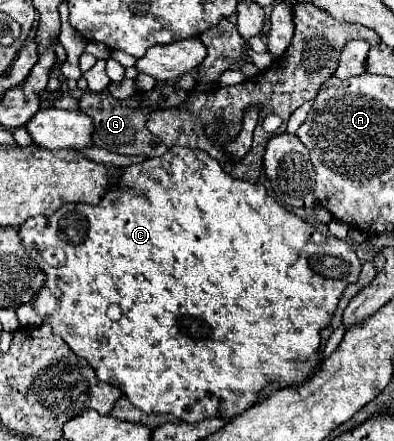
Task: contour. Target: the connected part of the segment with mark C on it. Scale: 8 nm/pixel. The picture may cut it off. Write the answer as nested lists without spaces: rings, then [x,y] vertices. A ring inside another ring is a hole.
[[[173,147],[161,157],[147,159],[141,165],[125,167],[121,181],[117,181],[103,195],[99,205],[63,205],[51,217],[37,215],[27,219],[19,233],[25,249],[29,251],[29,257],[47,273],[47,283],[33,301],[33,307],[43,317],[43,323],[49,323],[53,333],[59,335],[77,357],[83,357],[103,383],[119,387],[135,407],[145,413],[171,413],[187,423],[197,423],[209,417],[221,417],[229,421],[255,405],[267,385],[299,387],[311,379],[311,375],[321,369],[323,355],[319,331],[331,325],[339,297],[343,295],[345,287],[359,277],[361,271],[361,261],[351,245],[331,235],[319,233],[315,225],[309,225],[293,211],[281,207],[271,195],[267,195],[265,187],[227,175],[217,159],[211,159],[205,151],[185,147]],[[109,305],[121,307],[123,317],[119,321],[111,321],[107,317]]]

